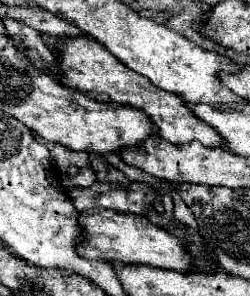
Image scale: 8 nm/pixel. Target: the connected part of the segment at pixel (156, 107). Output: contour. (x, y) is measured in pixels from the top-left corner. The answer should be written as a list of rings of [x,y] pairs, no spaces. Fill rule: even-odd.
[[[74,37],[74,39],[58,39],[58,69],[62,73],[60,81],[68,87],[82,89],[82,91],[96,91],[106,93],[114,103],[132,105],[136,109],[142,109],[150,115],[154,127],[158,129],[158,135],[174,145],[186,145],[190,141],[200,141],[204,147],[224,147],[224,139],[220,133],[212,131],[208,123],[192,115],[190,107],[176,95],[164,89],[158,89],[150,83],[150,79],[144,79],[142,75],[136,75],[132,69],[128,69],[124,63],[120,63],[112,53],[106,51],[102,43],[96,43],[92,37]]]

